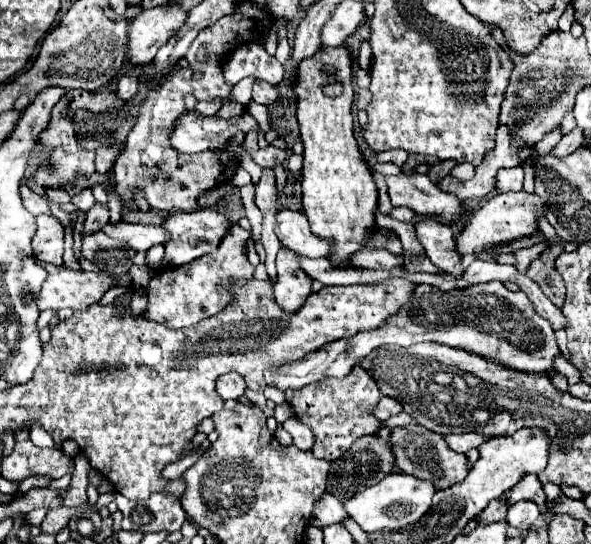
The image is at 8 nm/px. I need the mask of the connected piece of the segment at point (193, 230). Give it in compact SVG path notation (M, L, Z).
M197 209L191 213L181 213L181 211L167 213L167 217L163 221L163 229L167 229L171 233L171 243L165 245L165 259L163 259L165 265L177 267L177 265L191 263L197 257L213 253L219 247L221 239L225 235L229 235L231 227L233 227L233 223L215 209Z

